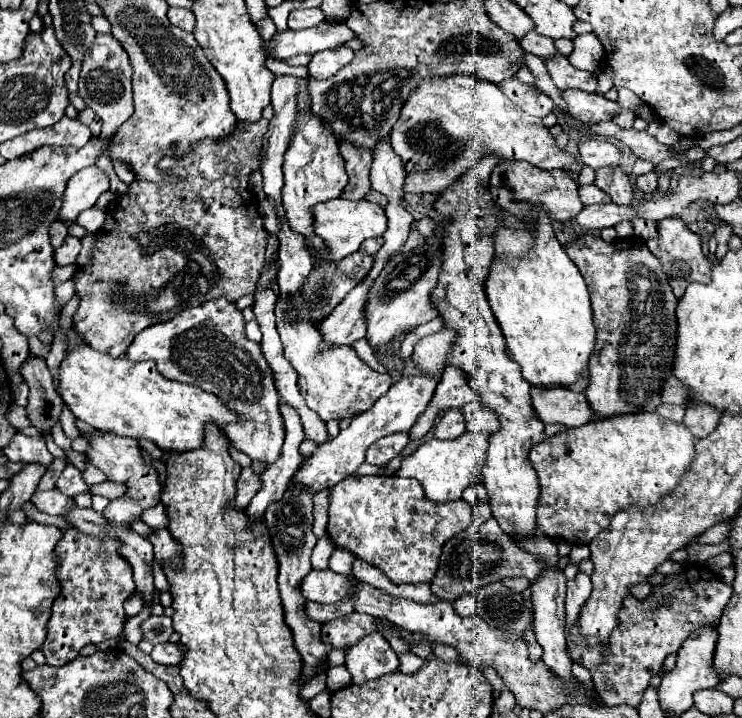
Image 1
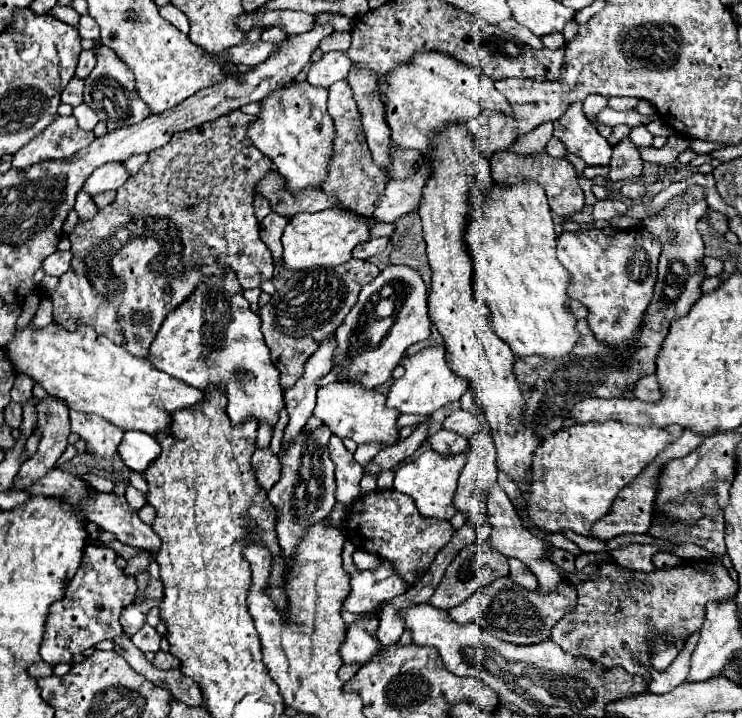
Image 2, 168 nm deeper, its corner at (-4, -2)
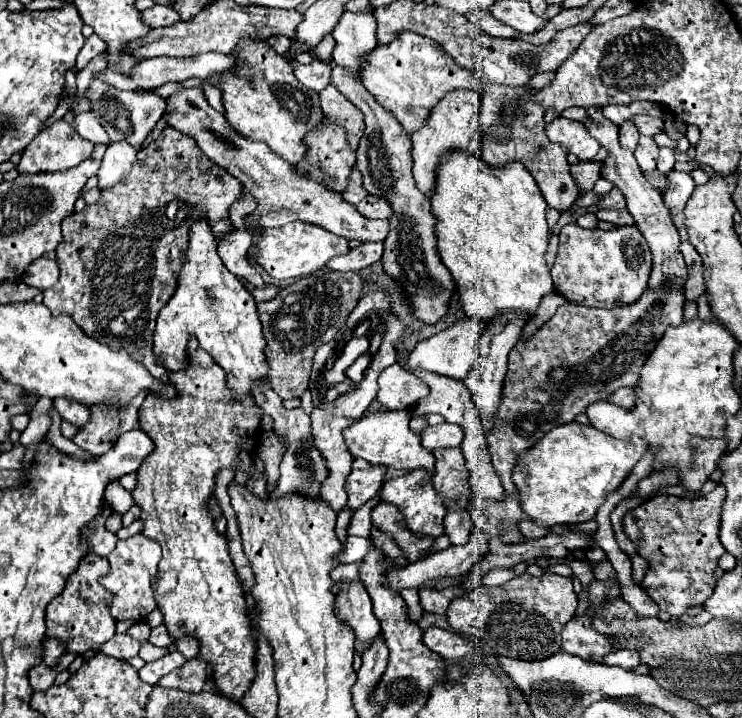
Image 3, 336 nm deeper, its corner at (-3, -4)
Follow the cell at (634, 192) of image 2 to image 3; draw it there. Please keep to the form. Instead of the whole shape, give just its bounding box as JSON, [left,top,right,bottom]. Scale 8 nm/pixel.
[597,188,625,208]

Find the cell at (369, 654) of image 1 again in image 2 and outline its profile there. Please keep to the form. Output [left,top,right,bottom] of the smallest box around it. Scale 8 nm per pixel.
[340,610,380,664]

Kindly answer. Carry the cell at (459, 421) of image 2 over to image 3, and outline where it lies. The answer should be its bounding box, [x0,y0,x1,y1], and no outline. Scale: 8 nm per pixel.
[421,422,465,450]

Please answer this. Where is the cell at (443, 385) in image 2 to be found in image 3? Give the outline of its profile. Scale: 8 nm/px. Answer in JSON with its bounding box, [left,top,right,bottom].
[405,318,487,380]

